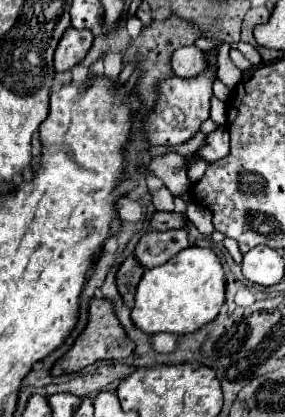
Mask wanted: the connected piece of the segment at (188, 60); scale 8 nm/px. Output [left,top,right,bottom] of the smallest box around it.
[172,47,206,77]

